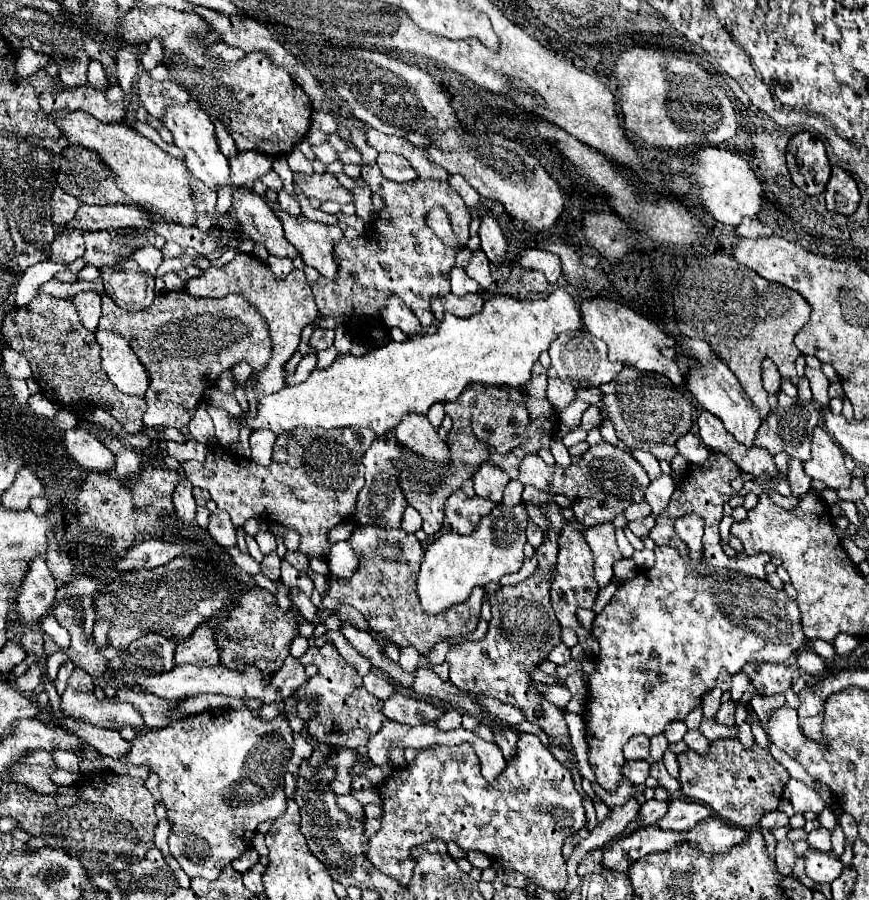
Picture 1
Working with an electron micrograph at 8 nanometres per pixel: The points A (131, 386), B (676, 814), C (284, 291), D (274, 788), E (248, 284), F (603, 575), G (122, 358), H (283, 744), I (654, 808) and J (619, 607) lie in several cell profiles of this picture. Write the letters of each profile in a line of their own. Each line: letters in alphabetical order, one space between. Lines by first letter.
A G
B
C E
D H
F
I
J

